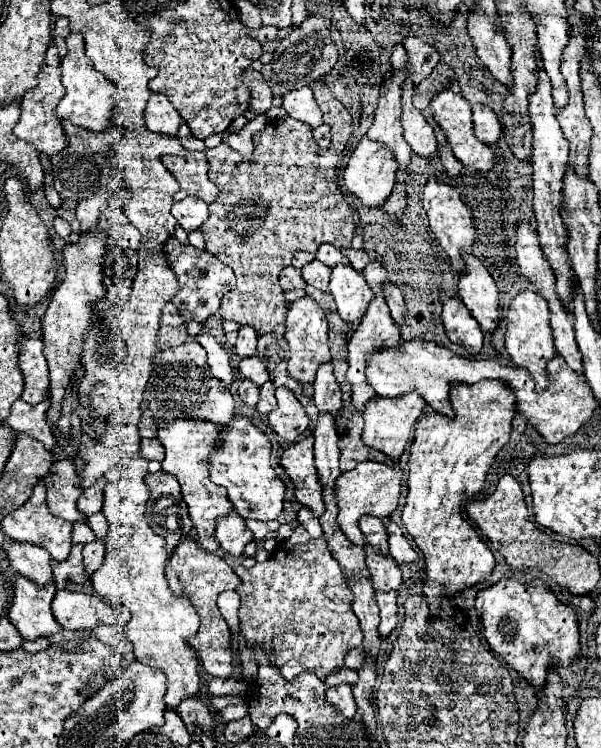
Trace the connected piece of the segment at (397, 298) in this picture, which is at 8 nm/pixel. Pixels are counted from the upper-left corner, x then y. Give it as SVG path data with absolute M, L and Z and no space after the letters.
M387 282L387 284L383 284L383 296L385 296L385 300L387 300L391 318L393 318L397 324L401 324L403 318L405 318L405 300L403 300L401 290L399 290L395 284Z

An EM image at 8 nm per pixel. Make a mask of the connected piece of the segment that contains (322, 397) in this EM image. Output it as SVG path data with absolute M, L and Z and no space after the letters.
M331 362L321 364L317 378L313 382L313 388L315 388L313 400L319 408L319 412L327 412L335 420L335 416L339 414L339 408L341 408L341 390L339 390L339 384L333 376L333 364Z

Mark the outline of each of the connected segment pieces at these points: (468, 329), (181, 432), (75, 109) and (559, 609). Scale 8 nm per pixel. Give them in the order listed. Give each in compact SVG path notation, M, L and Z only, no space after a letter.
M451 298L443 304L441 320L445 326L445 334L453 344L463 346L471 356L477 356L481 352L483 332L459 298Z
M157 420L157 440L165 448L165 460L161 462L161 470L171 474L181 484L181 496L187 502L189 516L197 530L197 542L207 552L217 552L219 542L215 540L215 526L219 516L227 516L233 510L233 504L227 500L225 488L211 482L207 472L207 460L211 448L215 448L215 436L223 432L219 424L207 424L207 420Z
M69 34L67 36L67 54L61 60L61 70L63 70L63 86L67 90L65 98L57 104L55 114L57 118L71 120L75 126L89 128L93 132L103 132L111 128L111 110L115 102L123 96L121 88L111 84L103 74L95 72L93 64L85 56L85 42L81 34Z
M517 578L499 580L477 594L475 610L491 650L535 690L543 688L549 668L571 666L575 658L579 658L579 626L573 608L559 602L539 580L533 580L531 584L523 584Z

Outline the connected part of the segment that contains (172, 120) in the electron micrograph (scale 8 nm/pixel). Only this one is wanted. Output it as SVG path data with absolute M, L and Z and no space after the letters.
M151 94L147 108L145 108L145 124L151 132L165 134L165 136L177 136L177 130L181 126L181 116L175 112L167 96Z

